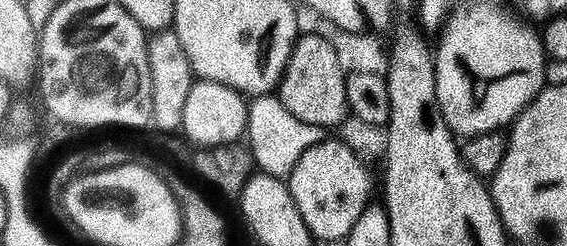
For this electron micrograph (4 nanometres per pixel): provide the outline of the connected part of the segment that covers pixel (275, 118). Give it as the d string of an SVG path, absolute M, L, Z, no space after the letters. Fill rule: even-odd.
M267 94L255 96L249 101L246 109L245 139L254 156L257 171L264 176L289 177L290 172L300 162L300 154L312 146L316 146L321 140L327 139L327 129L320 126L312 126L312 122L300 122L279 102L277 95Z

